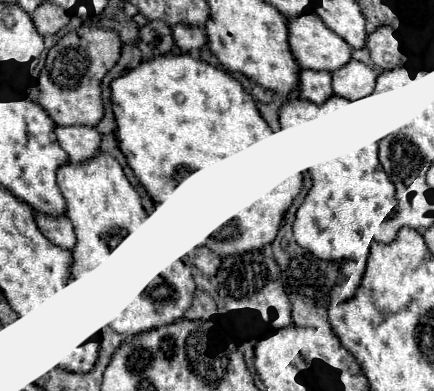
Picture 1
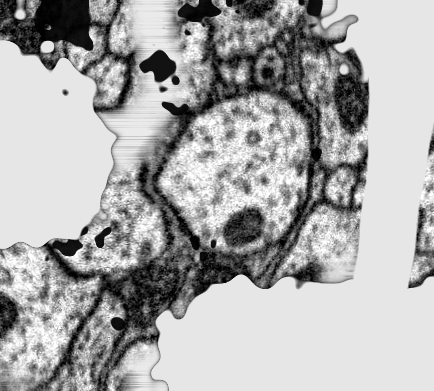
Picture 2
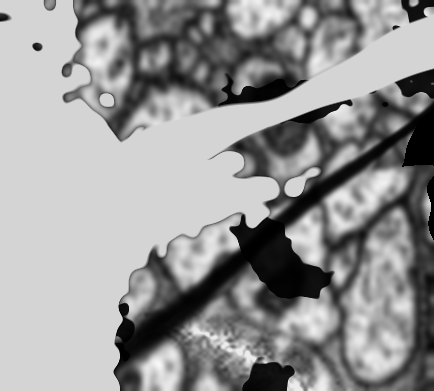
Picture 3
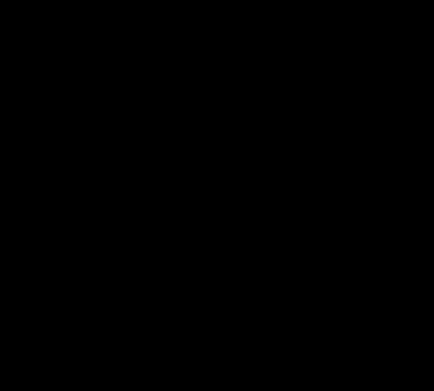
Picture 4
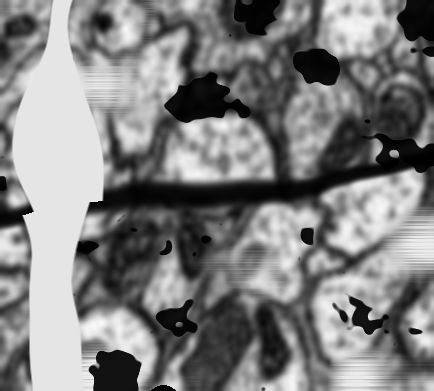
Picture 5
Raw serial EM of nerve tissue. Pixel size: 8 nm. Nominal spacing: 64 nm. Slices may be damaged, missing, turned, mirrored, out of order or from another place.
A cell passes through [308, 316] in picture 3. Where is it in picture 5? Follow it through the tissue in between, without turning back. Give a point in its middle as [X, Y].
[269, 259]

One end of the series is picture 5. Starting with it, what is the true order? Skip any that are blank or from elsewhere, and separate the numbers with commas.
5, 2, 1, 3

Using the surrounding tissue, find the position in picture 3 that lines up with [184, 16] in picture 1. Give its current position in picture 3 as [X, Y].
[148, 37]

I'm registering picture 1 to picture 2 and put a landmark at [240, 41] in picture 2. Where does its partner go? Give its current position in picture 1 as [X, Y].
[187, 11]

